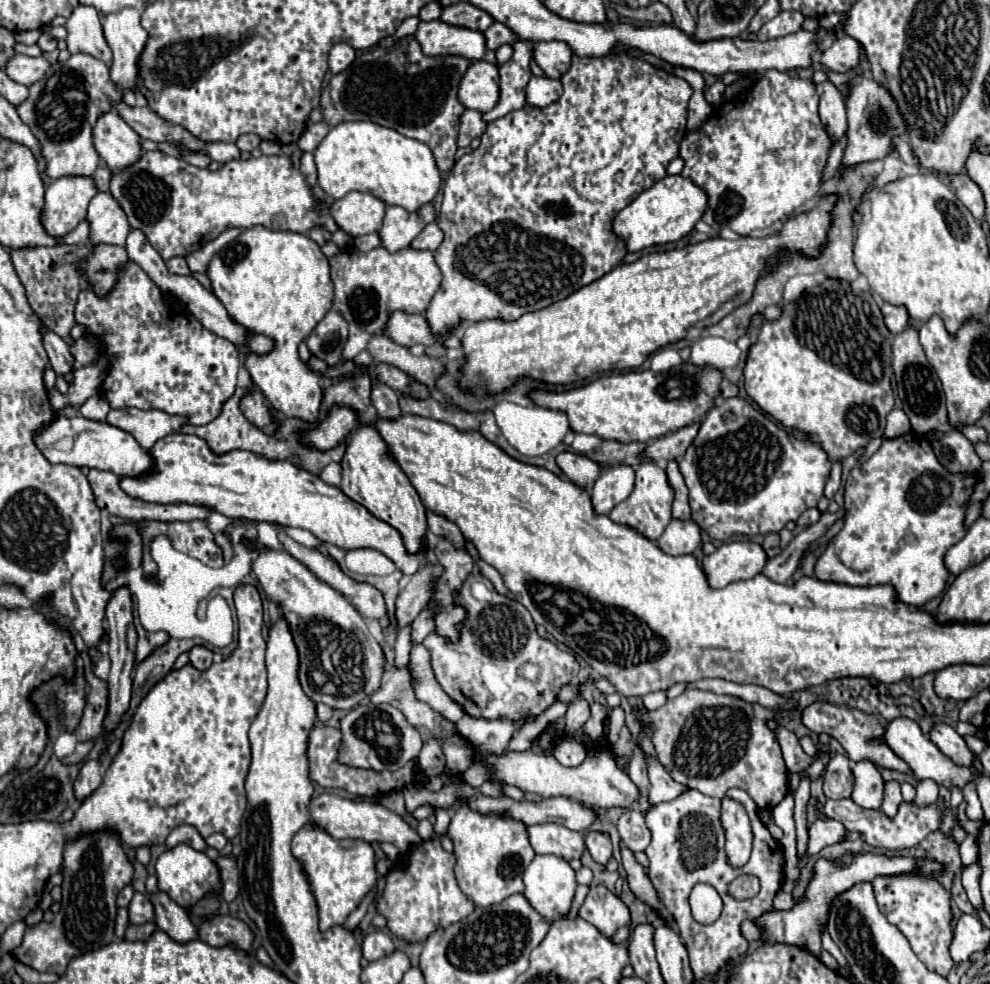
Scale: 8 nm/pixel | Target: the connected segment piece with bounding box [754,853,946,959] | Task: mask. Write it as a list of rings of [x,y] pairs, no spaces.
[[[852,853],[848,863],[844,863],[842,859],[820,857],[812,867],[812,879],[810,879],[808,889],[794,903],[794,907],[788,911],[780,911],[780,909],[764,911],[760,917],[754,919],[754,923],[760,927],[764,943],[782,943],[782,945],[798,947],[820,959],[822,933],[826,931],[826,921],[830,917],[830,909],[838,893],[844,893],[846,889],[858,883],[870,883],[880,875],[922,875],[926,879],[940,879],[944,869],[946,869],[944,863],[936,859],[924,859],[924,857],[902,857],[902,855],[890,857],[890,855],[880,855],[880,853]]]

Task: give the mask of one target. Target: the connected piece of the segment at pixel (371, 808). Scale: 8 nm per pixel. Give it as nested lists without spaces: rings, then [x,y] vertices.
[[[322,793],[310,801],[310,821],[326,829],[334,839],[362,839],[368,843],[388,841],[394,843],[402,853],[422,843],[418,833],[400,815],[388,811],[386,807],[370,801],[352,801],[348,797],[334,795],[334,793]]]

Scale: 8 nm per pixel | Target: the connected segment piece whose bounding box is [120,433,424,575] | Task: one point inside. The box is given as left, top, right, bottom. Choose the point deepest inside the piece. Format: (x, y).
(241, 485)

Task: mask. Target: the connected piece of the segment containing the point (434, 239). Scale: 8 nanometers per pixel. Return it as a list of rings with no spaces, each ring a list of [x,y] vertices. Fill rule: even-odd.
[[[430,223],[430,225],[426,225],[426,227],[420,231],[420,235],[414,237],[414,241],[410,243],[410,247],[412,247],[412,249],[436,251],[438,245],[442,243],[442,237],[444,237],[444,233],[440,231],[440,227],[438,227],[436,223]]]

